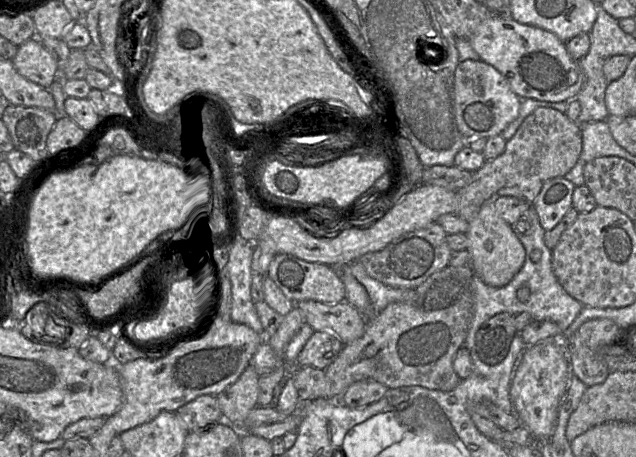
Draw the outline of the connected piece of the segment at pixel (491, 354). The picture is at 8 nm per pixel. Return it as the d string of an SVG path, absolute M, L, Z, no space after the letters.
M498 313L485 321L476 334L476 354L482 365L494 367L507 356L513 338L518 334L516 315Z

